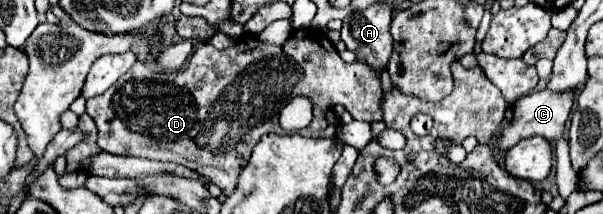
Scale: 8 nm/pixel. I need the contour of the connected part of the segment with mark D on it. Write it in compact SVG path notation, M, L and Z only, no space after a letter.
M316 29L294 31L280 47L260 43L252 35L238 39L236 47L228 47L224 51L214 47L198 47L190 57L190 65L176 73L154 73L142 61L136 61L132 69L124 73L108 91L86 101L86 113L96 121L98 147L102 151L184 165L212 181L224 195L230 195L240 171L250 159L254 145L264 133L282 133L278 125L280 109L298 95L306 95L314 101L314 119L306 129L300 131L304 137L334 137L338 129L334 105L338 104L343 105L355 120L372 123L383 119L380 110L383 91L378 73L374 73L374 69L366 69L366 65L360 61L344 63L334 45L326 39L326 33Z

